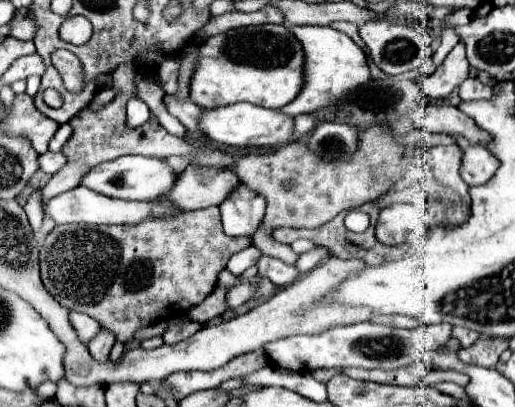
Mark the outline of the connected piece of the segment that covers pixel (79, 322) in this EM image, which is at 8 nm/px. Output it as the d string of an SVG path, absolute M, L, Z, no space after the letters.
M70 311L70 323L74 325L78 337L88 343L90 337L94 337L98 331L100 331L100 325L98 321L94 321L90 315L86 313L78 313L78 311Z

